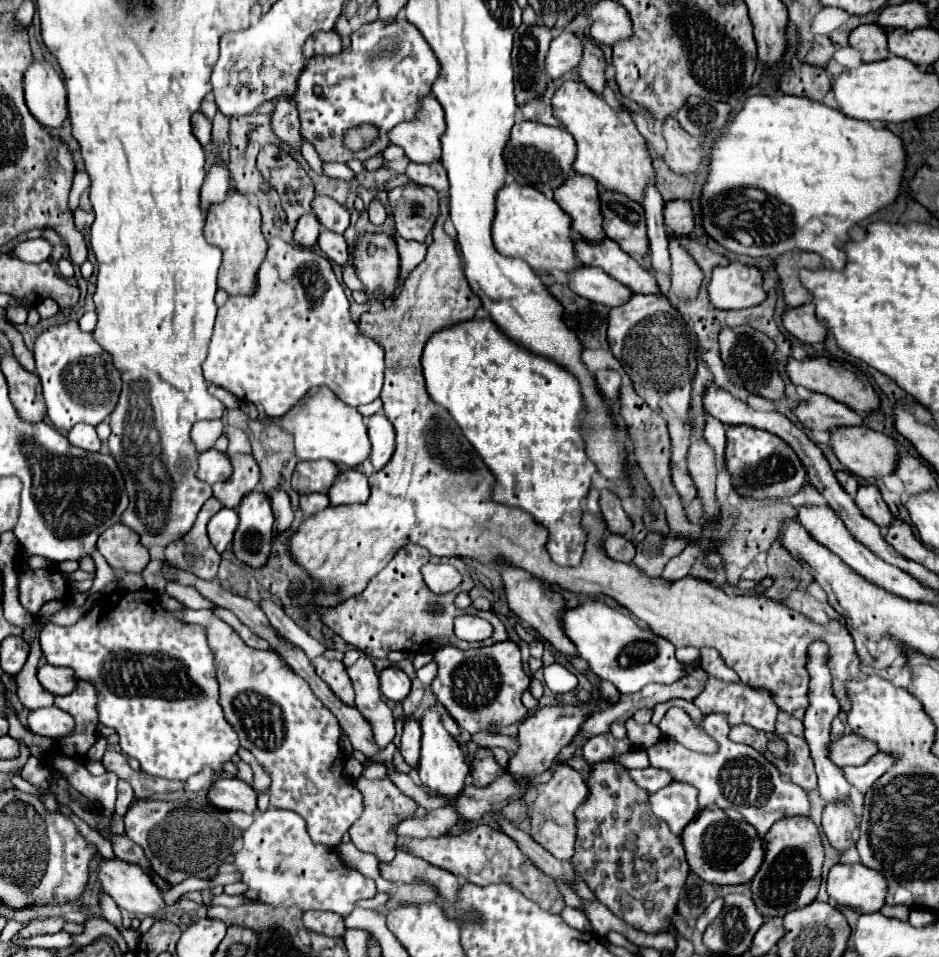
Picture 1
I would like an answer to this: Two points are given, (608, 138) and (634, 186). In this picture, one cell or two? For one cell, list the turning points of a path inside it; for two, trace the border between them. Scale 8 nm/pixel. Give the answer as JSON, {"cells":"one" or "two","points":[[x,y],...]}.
{"cells":"one","points":[[625,161]]}

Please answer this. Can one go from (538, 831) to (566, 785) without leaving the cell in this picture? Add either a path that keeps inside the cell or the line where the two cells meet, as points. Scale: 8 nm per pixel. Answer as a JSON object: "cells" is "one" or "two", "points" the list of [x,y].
{"cells":"one","points":[[543,805]]}

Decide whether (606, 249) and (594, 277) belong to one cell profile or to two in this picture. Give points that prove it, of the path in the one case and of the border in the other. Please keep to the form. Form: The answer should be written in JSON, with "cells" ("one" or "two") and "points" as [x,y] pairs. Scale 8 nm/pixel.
{"cells":"two","points":[[579,264],[602,268],[609,276],[612,276],[621,284],[627,286],[629,290],[632,290],[632,293]]}

